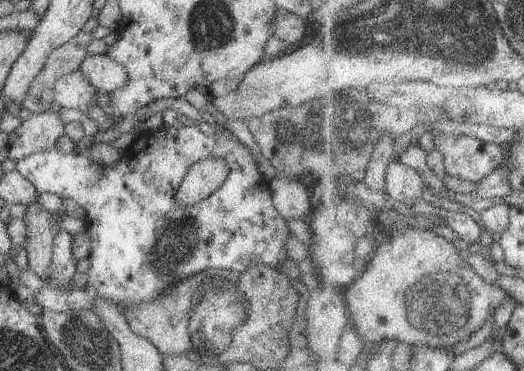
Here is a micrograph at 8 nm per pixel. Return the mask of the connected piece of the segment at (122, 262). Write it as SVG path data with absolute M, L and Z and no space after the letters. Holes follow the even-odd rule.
M196 124L181 128L162 126L157 131L142 131L122 154L122 158L110 165L93 162L87 154L67 154L55 149L35 152L17 160L16 170L36 187L39 194L56 193L63 200L72 198L80 204L86 211L85 229L92 239L88 255L91 268L87 271L88 283L85 289L55 290L44 284L40 290L33 291L34 301L41 305L43 310L91 310L95 298L107 298L124 309L125 306L156 298L175 282L207 268L241 273L257 263L278 269L276 266L279 266L283 259L305 260L303 244L295 241L289 233L288 221L275 209L270 182L259 171L252 151L239 142L233 132L225 128L206 135ZM205 158L223 158L230 171L228 176L220 188L199 203L187 207L177 205L175 192L186 171L189 171L193 163Z

